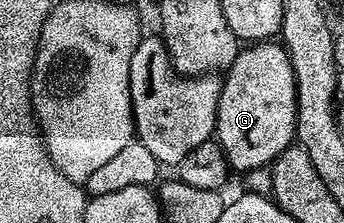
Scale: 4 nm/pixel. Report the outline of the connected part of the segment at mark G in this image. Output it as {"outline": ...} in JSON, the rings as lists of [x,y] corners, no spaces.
{"outline":[[[268,39],[248,44],[240,48],[235,61],[225,70],[219,86],[217,119],[215,120],[214,140],[218,141],[227,156],[227,164],[232,170],[262,169],[270,166],[276,157],[296,140],[295,112],[297,111],[297,93],[295,91],[295,72],[287,50],[282,44]]]}

